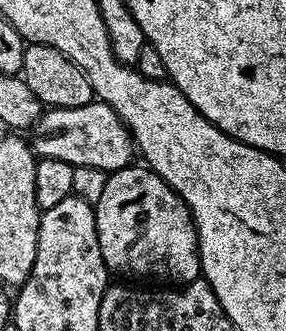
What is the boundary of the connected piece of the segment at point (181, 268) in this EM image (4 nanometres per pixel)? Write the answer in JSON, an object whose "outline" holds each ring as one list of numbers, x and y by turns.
{"outline":[[130,166,108,173,109,181,103,186,103,198,95,205,97,237,103,262,110,273,122,272,125,276,142,276,145,280,166,280,169,286,184,286,201,276,201,259,197,253,197,231,185,203,175,195,171,186,163,182,148,167]]}

